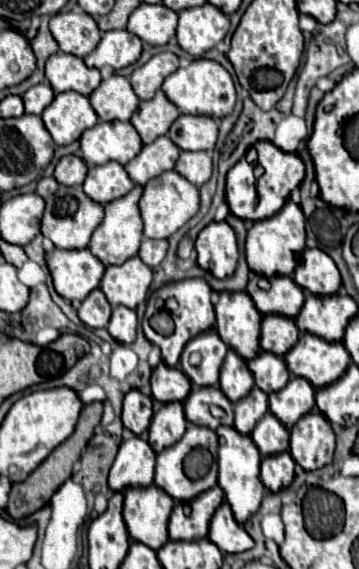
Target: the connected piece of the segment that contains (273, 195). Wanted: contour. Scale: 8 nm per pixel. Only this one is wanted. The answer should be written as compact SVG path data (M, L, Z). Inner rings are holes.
M261 140L255 144L257 160L247 162L241 158L227 174L227 204L231 208L231 214L243 220L265 220L289 200L289 194L301 184L305 176L305 164L297 154L285 154L283 150L277 150L273 142Z

